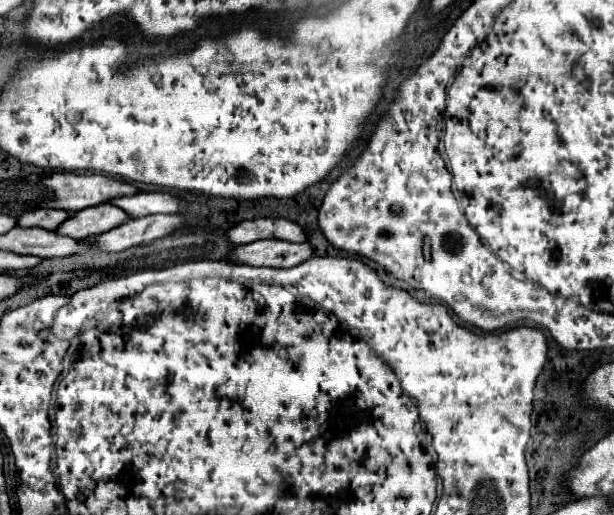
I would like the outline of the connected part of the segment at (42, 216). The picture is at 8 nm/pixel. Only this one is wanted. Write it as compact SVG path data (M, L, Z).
M40 207L40 209L32 209L26 211L18 217L18 225L20 227L42 227L42 229L52 229L56 231L58 225L62 225L62 221L70 219L70 213L62 211L62 209L48 209L48 207Z

